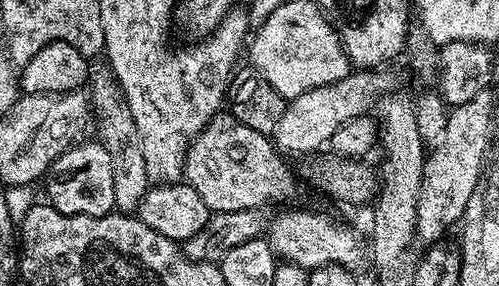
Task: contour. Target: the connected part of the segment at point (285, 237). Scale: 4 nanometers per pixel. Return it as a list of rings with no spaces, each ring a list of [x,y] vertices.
[[[283,212],[272,224],[270,221],[265,236],[280,261],[308,270],[323,268],[326,264],[340,264],[351,270],[363,252],[365,256],[365,244],[359,241],[358,234],[347,225],[330,220],[323,212]]]

